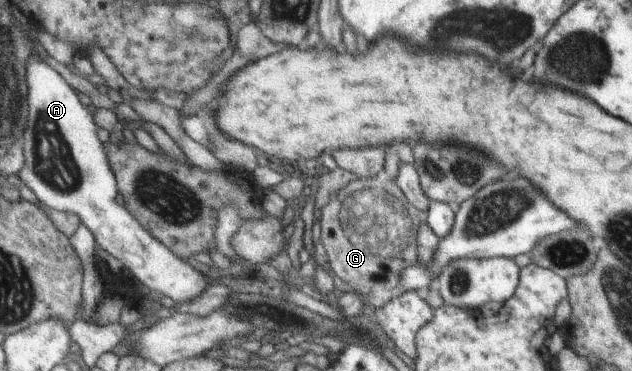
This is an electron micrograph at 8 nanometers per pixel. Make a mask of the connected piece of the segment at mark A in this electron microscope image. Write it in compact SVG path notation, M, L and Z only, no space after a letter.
M39 56L28 63L28 86L30 114L28 128L23 137L25 164L18 174L29 195L43 206L75 214L93 234L96 243L103 250L121 261L149 290L160 294L167 301L183 302L201 294L205 286L211 284L213 280L207 279L205 272L201 272L201 269L197 270L195 263L189 266L181 262L171 249L165 247L143 228L124 204L119 204L117 198L120 193L116 175L110 166L106 148L99 140L97 124L91 112L81 104L76 90L71 88L67 80L49 64L45 64Z

